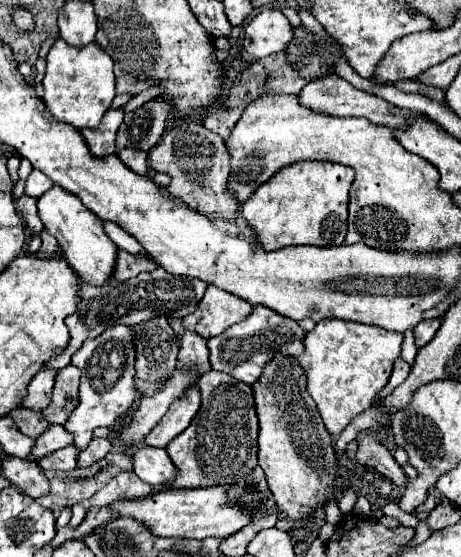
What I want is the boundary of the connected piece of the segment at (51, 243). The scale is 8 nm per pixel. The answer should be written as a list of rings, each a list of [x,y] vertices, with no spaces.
[[[42,231],[42,233],[40,233],[40,239],[42,239],[42,245],[40,245],[40,249],[38,249],[38,255],[40,255],[42,259],[52,257],[52,255],[56,253],[56,249],[58,249],[56,239],[54,239],[48,231]]]

